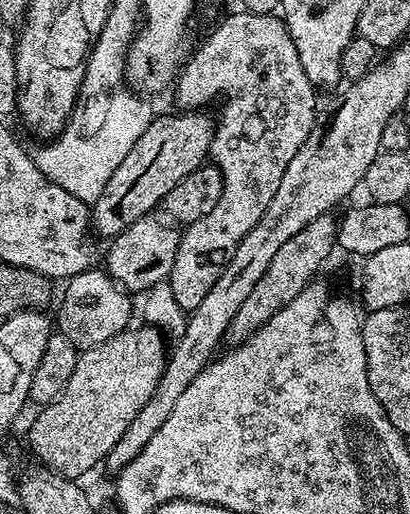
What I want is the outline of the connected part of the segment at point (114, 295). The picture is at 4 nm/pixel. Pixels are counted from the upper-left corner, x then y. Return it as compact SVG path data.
M93 268L67 279L64 299L60 302L59 333L65 334L83 352L110 340L129 329L133 295L120 286L103 269Z

